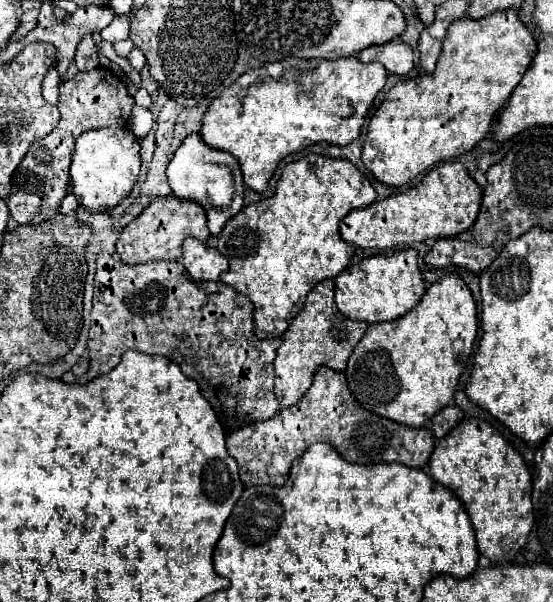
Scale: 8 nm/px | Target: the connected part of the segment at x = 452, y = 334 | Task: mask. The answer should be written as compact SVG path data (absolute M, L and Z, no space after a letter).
M446 273L442 279L434 281L426 289L422 301L404 317L386 323L372 323L368 327L362 341L352 351L352 357L348 359L348 367L344 371L348 387L366 409L382 417L388 417L408 427L428 425L430 417L452 401L460 375L474 353L476 335L478 335L478 309L472 291L458 273Z

